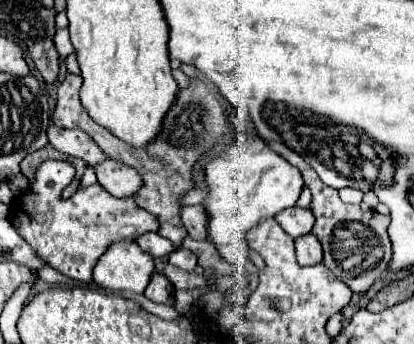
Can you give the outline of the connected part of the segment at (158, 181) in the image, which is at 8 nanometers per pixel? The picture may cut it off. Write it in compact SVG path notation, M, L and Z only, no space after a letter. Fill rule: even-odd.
M66 74L64 82L58 86L58 102L56 102L56 110L54 110L54 116L52 116L54 124L60 126L60 128L84 130L102 148L104 154L114 154L116 160L137 169L144 184L132 196L132 200L138 202L138 206L142 206L144 210L152 212L158 218L158 222L160 222L158 234L168 238L174 244L174 250L178 250L182 240L186 238L186 230L184 230L184 226L180 226L178 198L192 188L190 170L192 170L192 166L198 158L202 158L206 152L210 152L214 148L214 144L224 142L228 138L228 126L226 126L224 110L218 102L216 94L208 88L206 82L202 82L198 78L192 80L192 86L188 90L180 90L176 106L172 106L172 110L166 114L160 138L144 150L132 150L132 146L118 142L116 136L108 134L108 130L104 130L102 126L92 122L92 118L80 106L80 98L78 98L80 86L82 86L80 76ZM212 122L214 122L214 132L212 132Z

